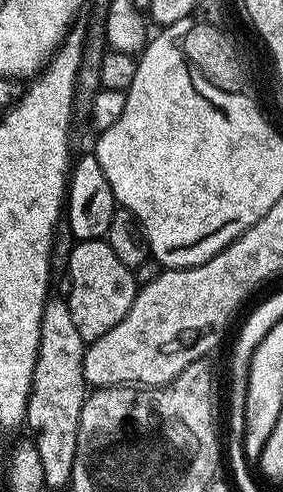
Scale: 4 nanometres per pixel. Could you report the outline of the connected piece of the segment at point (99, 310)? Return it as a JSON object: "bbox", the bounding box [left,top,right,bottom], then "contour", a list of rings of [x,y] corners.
{"bbox":[67,241,138,343],"contour":[[[77,241],[69,253],[69,297],[67,304],[71,319],[86,343],[91,343],[111,327],[115,327],[131,311],[131,303],[137,297],[138,283],[134,270],[128,269],[115,251],[111,251],[108,241]]]}

